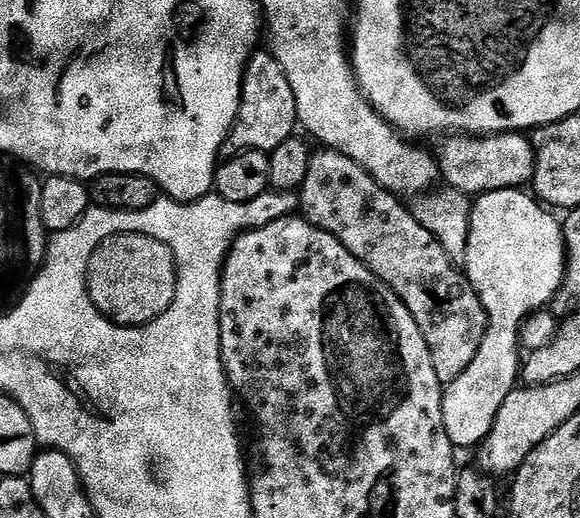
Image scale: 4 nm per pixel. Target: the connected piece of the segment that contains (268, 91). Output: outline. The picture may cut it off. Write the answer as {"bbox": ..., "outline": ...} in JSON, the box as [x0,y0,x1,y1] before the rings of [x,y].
{"bbox":[220,50,297,158],"outline":[[[257,50],[248,60],[244,71],[244,81],[240,87],[240,105],[234,126],[220,147],[220,156],[227,158],[236,156],[246,150],[273,152],[282,142],[286,142],[297,131],[296,103],[294,90],[290,90],[290,78],[286,78],[286,70],[273,56],[271,51]]]}

